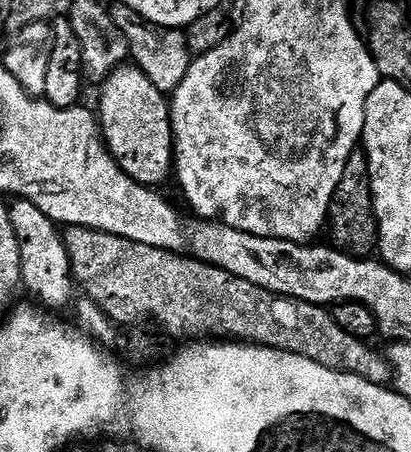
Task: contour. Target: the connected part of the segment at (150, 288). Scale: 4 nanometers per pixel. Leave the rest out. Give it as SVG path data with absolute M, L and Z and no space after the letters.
M68 227L62 233L63 245L69 254L69 262L71 263L71 275L74 283L83 287L83 294L91 300L94 300L110 319L119 326L122 326L126 320L159 320L159 324L171 336L176 336L179 342L199 342L204 338L230 338L235 342L246 342L248 344L260 344L262 348L276 348L282 352L289 354L297 354L301 358L309 358L313 362L317 362L321 366L325 366L329 370L337 370L345 374L353 374L365 378L365 382L373 382L374 384L382 384L384 386L392 383L391 366L387 362L387 357L382 351L374 352L368 341L353 338L353 334L349 334L345 330L341 330L341 326L337 326L337 322L331 317L330 311L326 307L318 304L310 304L304 300L294 300L288 296L278 296L269 290L261 290L261 286L253 286L253 282L245 282L245 278L237 278L233 274L229 274L223 268L218 268L212 264L206 264L200 260L195 260L191 256L185 256L177 252L169 250L161 250L157 246L145 246L141 242L133 242L129 238L121 238L117 234L109 234L108 232L98 232L92 228L73 228Z

